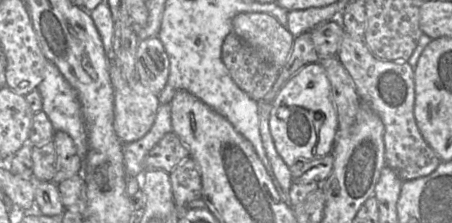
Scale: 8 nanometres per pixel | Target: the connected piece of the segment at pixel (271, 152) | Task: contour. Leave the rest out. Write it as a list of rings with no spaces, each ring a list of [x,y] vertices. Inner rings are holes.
[[[262,100],[259,103],[259,130],[261,141],[271,165],[273,173],[277,178],[281,187],[289,193],[292,185],[292,175],[289,167],[278,154],[269,128],[269,117],[271,112],[272,103]]]

